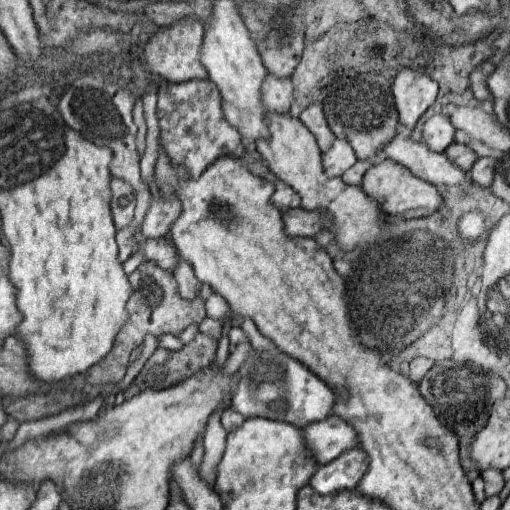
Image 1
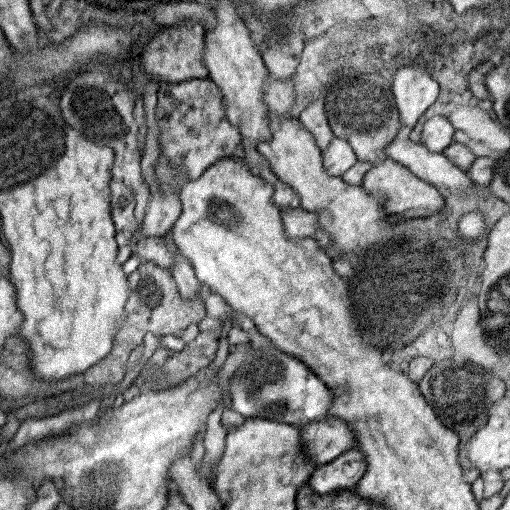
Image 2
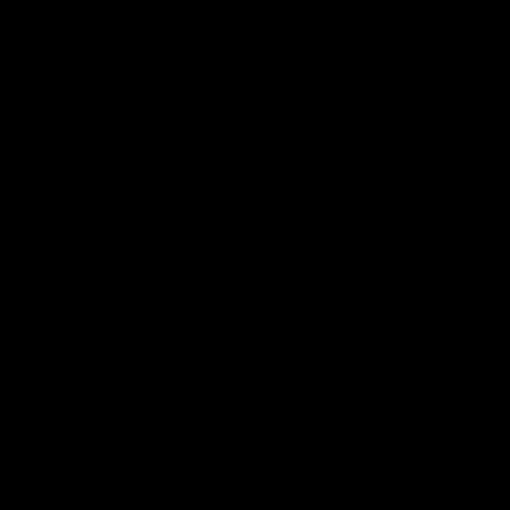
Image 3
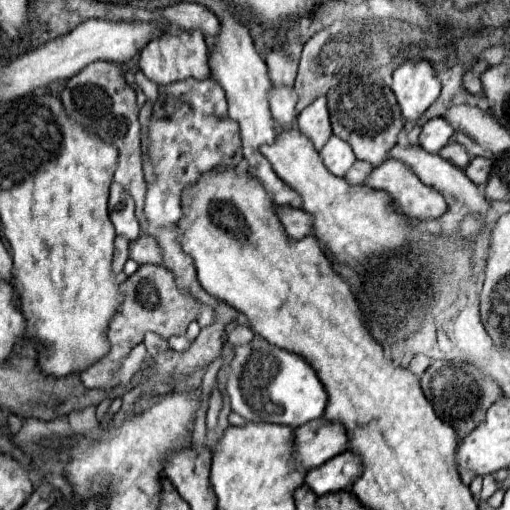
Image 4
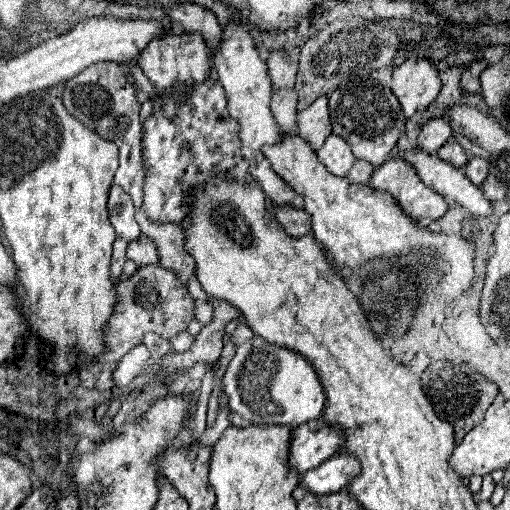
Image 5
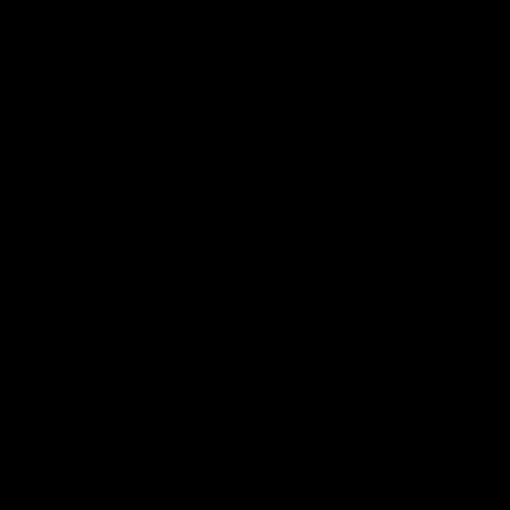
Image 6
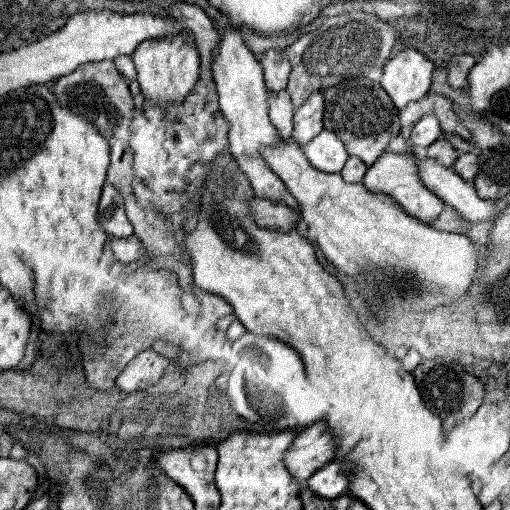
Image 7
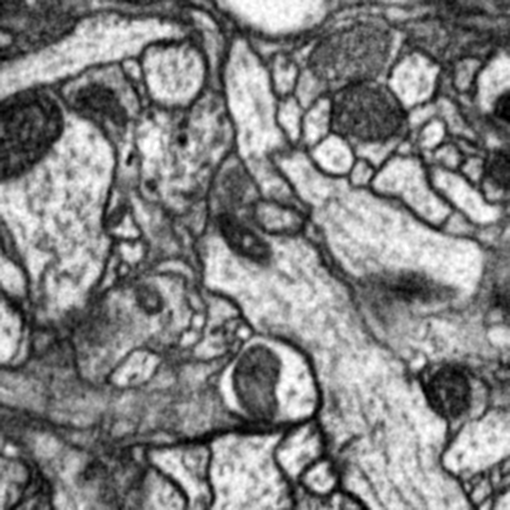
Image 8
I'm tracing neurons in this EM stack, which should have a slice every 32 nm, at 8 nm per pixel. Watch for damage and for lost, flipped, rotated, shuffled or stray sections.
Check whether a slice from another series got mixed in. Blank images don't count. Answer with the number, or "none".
none

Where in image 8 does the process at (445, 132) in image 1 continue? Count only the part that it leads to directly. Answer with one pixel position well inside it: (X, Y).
(433, 135)

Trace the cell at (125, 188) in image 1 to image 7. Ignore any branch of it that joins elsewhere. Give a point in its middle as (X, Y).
(113, 219)

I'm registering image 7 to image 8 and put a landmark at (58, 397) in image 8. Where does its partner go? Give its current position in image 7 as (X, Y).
(65, 400)

